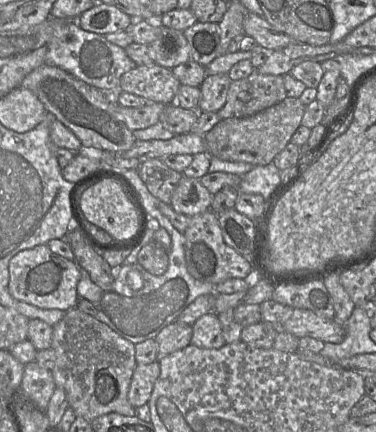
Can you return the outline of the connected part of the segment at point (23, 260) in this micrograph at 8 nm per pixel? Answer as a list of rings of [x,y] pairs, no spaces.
[[[44,244],[18,252],[9,261],[8,268],[8,289],[15,299],[42,309],[59,309],[66,312],[77,306],[77,285],[81,272],[75,260],[53,253]]]

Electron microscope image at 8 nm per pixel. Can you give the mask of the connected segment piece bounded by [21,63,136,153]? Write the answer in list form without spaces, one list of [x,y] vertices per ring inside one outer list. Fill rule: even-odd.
[[[45,63],[28,74],[21,87],[32,91],[42,102],[47,112],[53,114],[81,141],[82,146],[123,153],[129,150],[136,139],[116,111],[113,95],[76,78],[49,63]]]

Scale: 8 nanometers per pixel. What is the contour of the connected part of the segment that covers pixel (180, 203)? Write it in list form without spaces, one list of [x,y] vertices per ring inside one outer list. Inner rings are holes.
[[[182,176],[172,193],[170,206],[192,217],[210,209],[212,196],[199,179]]]

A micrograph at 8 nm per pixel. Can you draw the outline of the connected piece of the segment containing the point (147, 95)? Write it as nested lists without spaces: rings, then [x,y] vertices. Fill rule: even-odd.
[[[158,64],[135,66],[120,78],[119,90],[144,98],[148,103],[175,103],[180,82],[172,70]]]

